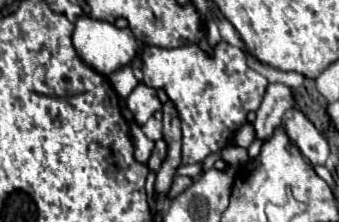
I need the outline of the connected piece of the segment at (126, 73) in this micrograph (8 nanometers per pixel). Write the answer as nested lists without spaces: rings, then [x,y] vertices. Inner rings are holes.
[[[127,64],[127,66],[119,68],[119,70],[115,70],[115,72],[109,76],[109,80],[111,80],[113,88],[117,90],[117,94],[119,94],[121,98],[127,98],[129,92],[139,84],[139,80],[137,80],[135,74],[133,74],[131,64]]]

